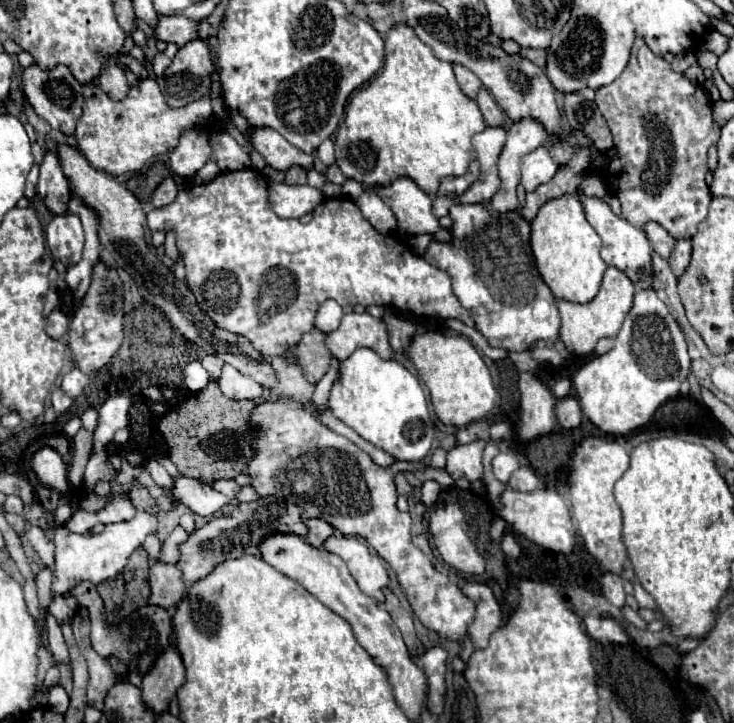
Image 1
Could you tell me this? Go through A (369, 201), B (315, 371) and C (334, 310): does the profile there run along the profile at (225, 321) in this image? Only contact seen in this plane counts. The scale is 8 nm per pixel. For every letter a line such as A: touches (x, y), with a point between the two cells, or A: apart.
A: touches (364, 216)
B: touches (303, 336)
C: touches (322, 304)

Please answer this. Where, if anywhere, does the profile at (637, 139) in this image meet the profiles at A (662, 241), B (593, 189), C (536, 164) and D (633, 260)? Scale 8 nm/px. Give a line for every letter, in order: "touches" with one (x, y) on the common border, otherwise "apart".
A: touches (662, 228)
B: touches (606, 181)
C: touches (551, 156)
D: touches (630, 222)

